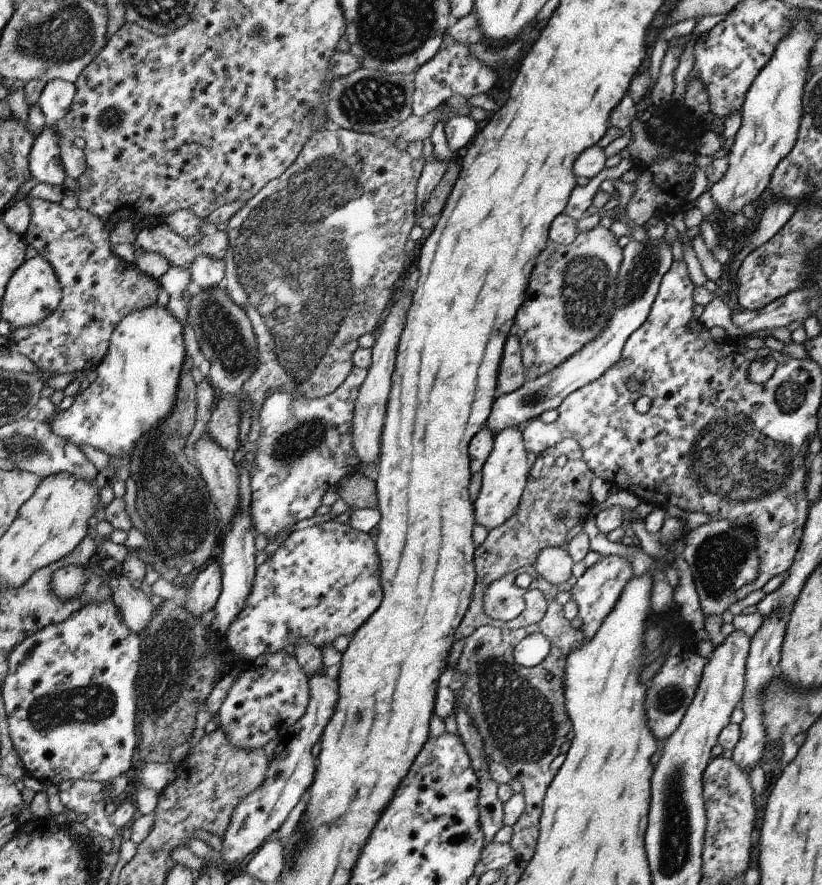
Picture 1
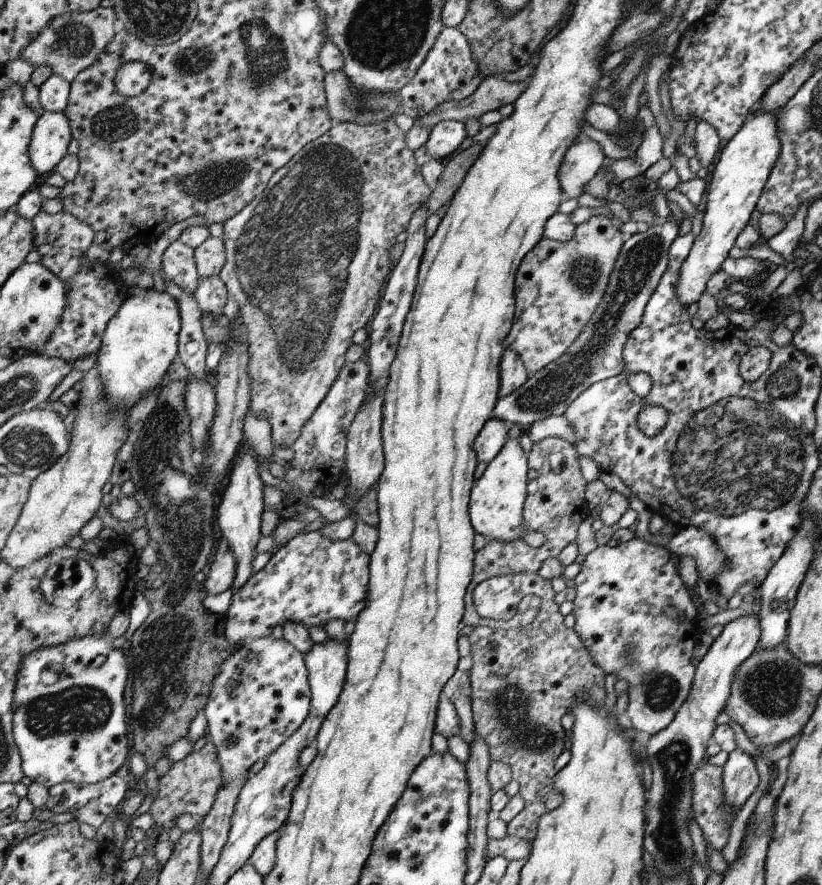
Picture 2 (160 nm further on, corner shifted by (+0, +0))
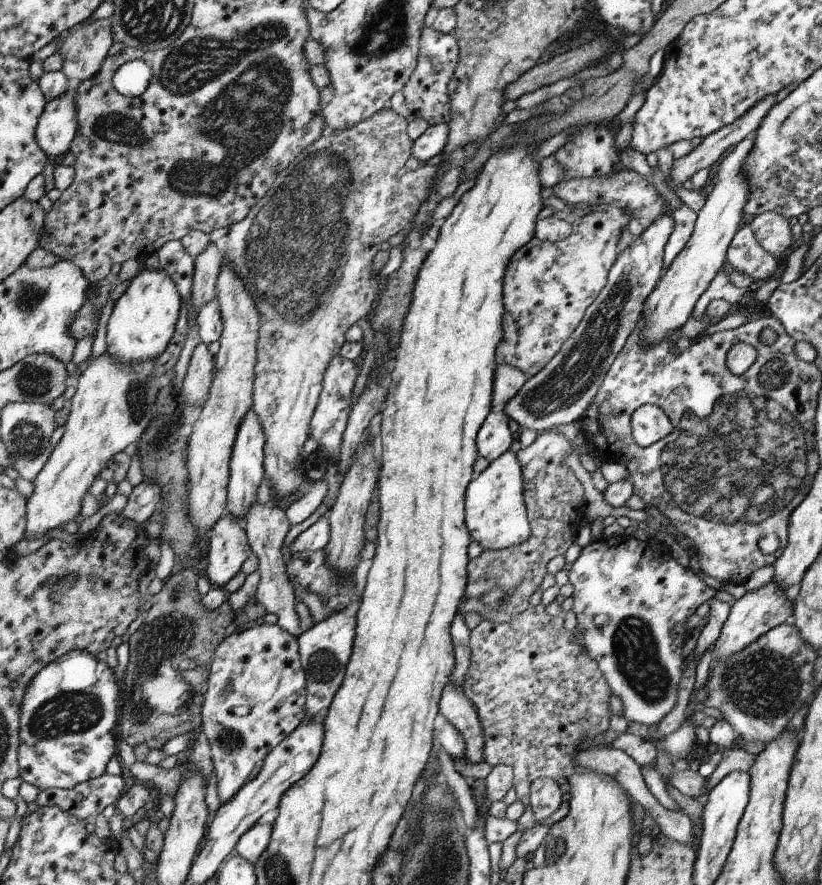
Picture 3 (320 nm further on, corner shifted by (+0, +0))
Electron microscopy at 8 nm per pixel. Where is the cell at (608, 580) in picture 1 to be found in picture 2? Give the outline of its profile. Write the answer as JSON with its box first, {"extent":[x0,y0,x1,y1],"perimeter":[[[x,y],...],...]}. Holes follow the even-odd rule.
{"extent":[571,537,697,735],"perimeter":[[[638,537],[617,546],[608,543],[598,545],[581,563],[580,572],[575,577],[575,586],[576,597],[571,611],[576,622],[573,629],[582,639],[595,665],[606,675],[614,674],[618,680],[628,682],[629,702],[625,710],[625,723],[651,735],[664,730],[687,699],[693,683],[696,667],[690,658],[694,644],[684,642],[682,638],[684,630],[690,630],[690,622],[694,622],[697,609],[667,548]]]}

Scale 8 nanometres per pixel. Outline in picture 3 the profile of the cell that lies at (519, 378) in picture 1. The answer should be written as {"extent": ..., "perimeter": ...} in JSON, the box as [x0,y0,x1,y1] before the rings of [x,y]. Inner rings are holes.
{"extent":[492,364,527,407],"perimeter":[[[508,364],[498,365],[494,374],[494,386],[492,386],[492,407],[510,402],[527,380],[522,370]]]}

